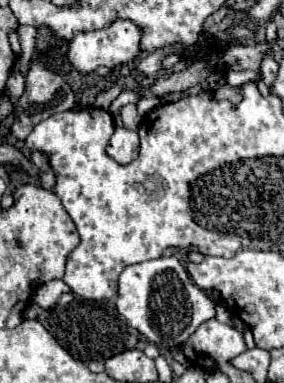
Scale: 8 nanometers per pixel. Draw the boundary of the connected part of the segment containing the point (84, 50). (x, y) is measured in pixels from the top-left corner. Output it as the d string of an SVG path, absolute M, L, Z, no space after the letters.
M114 20L110 26L100 28L100 30L92 30L92 32L80 32L70 40L70 48L68 48L68 60L72 62L72 66L84 74L96 70L98 66L120 66L120 64L128 64L132 62L138 54L140 54L140 38L142 38L144 30L134 24L132 20Z

